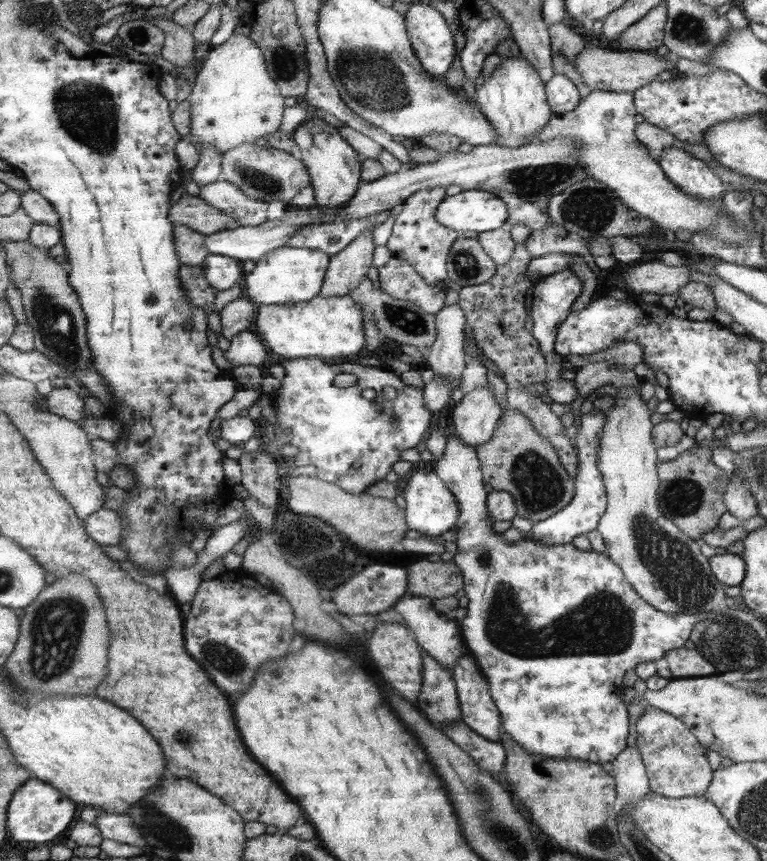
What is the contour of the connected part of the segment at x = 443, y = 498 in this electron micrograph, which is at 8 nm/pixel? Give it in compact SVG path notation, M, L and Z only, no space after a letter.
M410 472L403 479L402 496L406 501L407 524L412 530L417 531L422 536L438 537L450 530L456 528L455 525L459 520L459 503L456 501L455 494L447 488L447 484L439 478L434 472Z

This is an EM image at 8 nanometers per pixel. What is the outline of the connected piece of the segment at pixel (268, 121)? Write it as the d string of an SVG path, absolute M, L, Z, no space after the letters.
M230 36L226 43L212 46L206 59L202 61L190 96L190 111L192 111L192 140L195 144L212 143L214 147L225 154L242 143L254 143L260 137L266 137L280 130L282 113L284 113L284 98L279 88L278 80L267 69L263 50L248 36Z

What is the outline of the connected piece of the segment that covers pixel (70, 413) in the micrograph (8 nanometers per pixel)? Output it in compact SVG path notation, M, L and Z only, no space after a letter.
M56 387L43 400L48 411L53 415L67 417L68 420L80 422L85 415L84 402L76 390L70 387Z

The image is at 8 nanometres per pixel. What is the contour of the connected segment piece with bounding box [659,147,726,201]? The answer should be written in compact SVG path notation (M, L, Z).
M678 147L666 148L659 160L668 179L698 199L718 199L726 194L724 181L706 161Z

